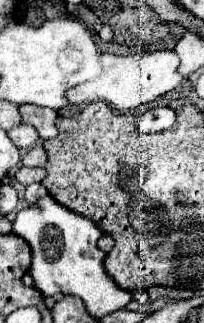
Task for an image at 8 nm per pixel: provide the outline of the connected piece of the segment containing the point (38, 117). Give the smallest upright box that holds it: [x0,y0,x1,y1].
[19,105,57,139]

